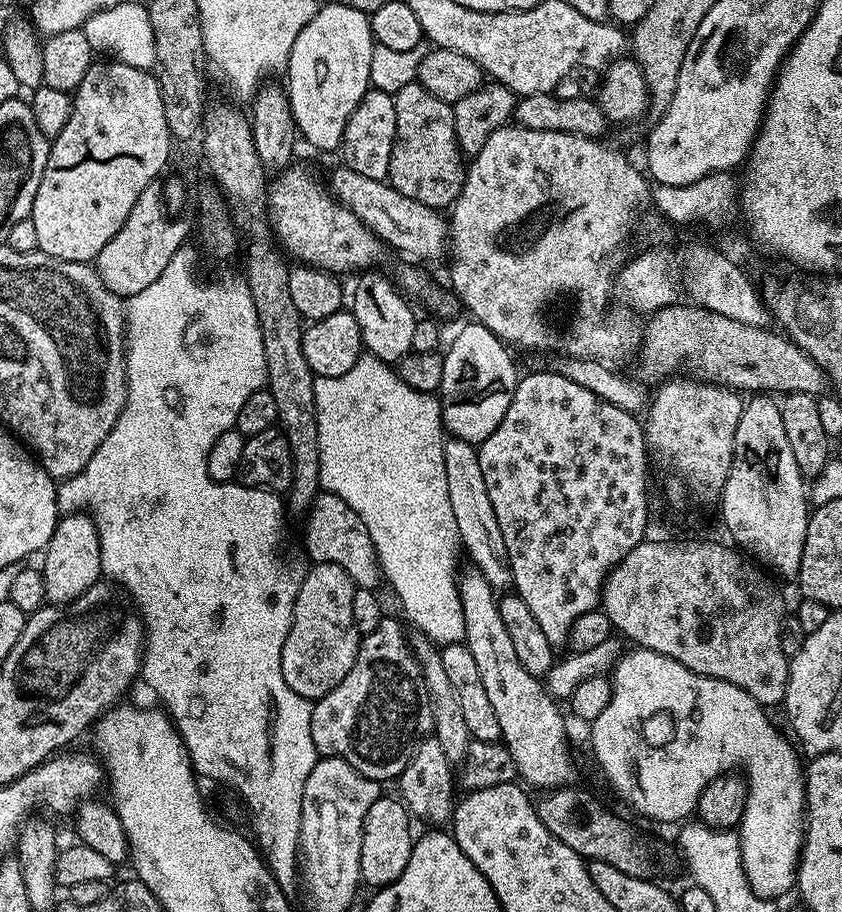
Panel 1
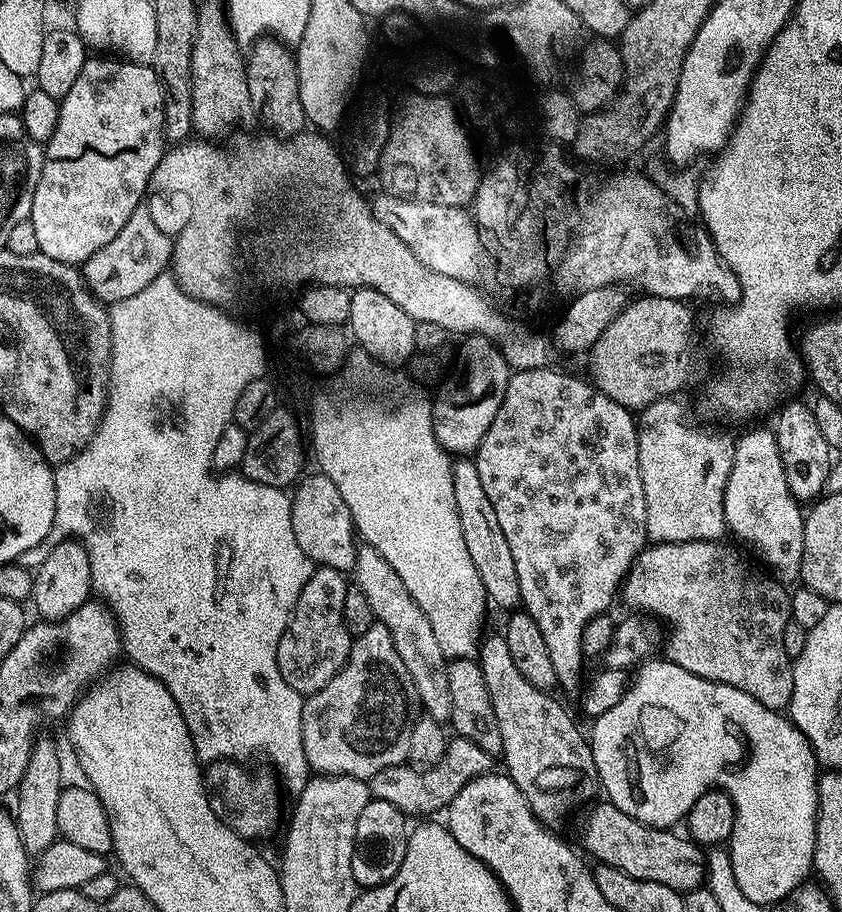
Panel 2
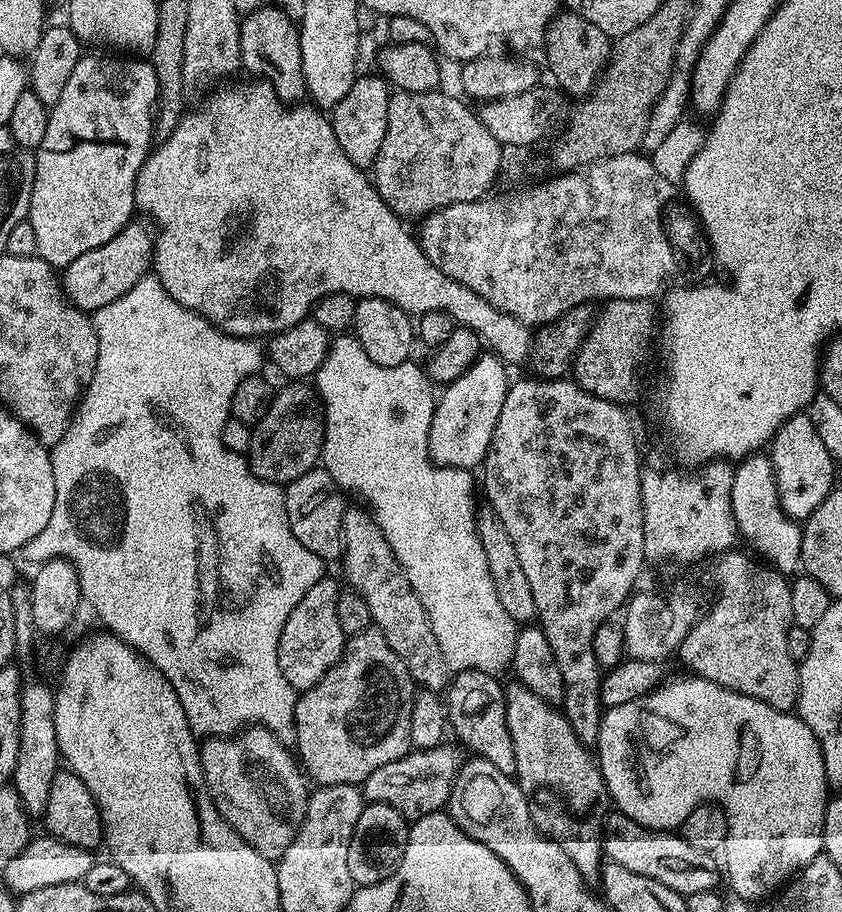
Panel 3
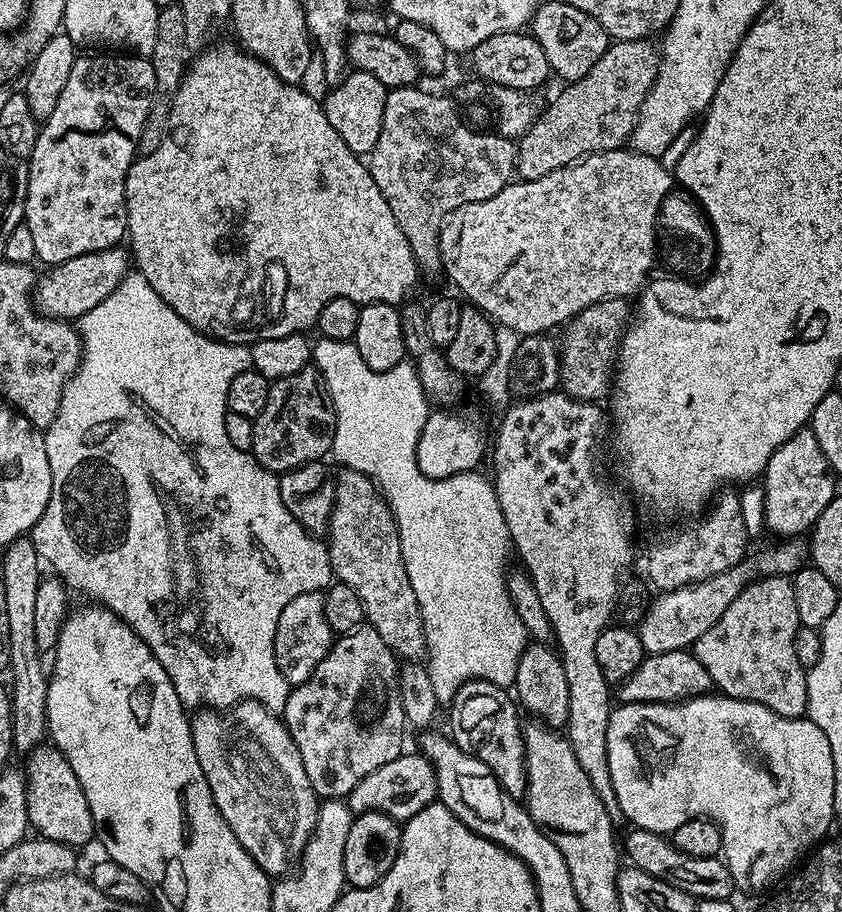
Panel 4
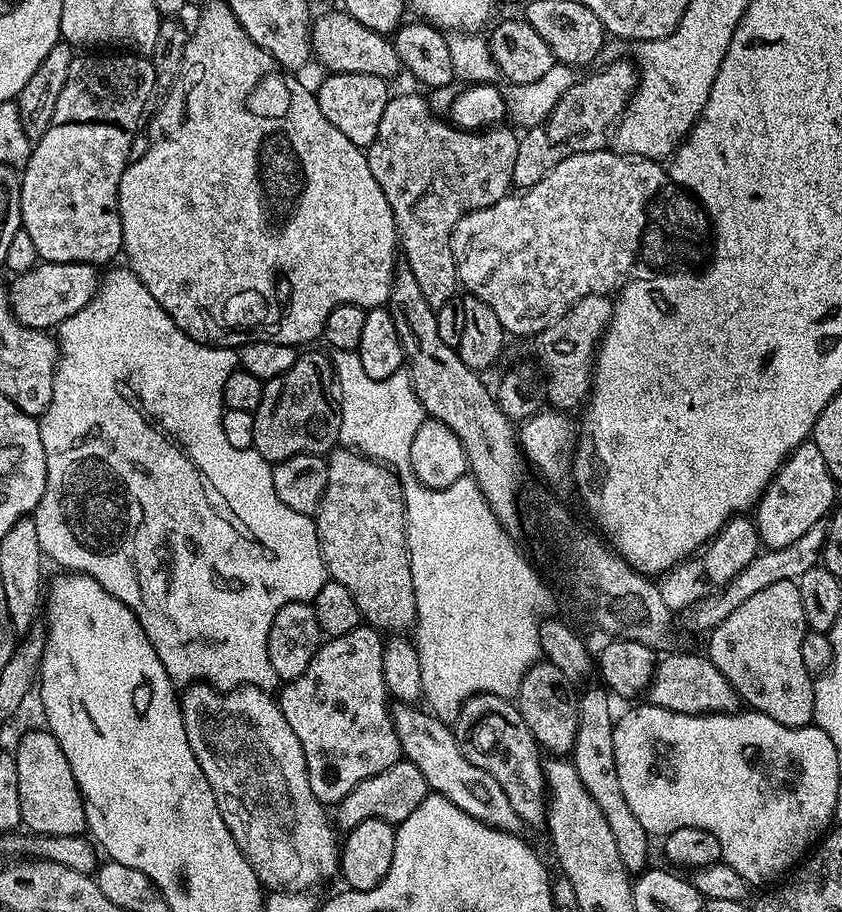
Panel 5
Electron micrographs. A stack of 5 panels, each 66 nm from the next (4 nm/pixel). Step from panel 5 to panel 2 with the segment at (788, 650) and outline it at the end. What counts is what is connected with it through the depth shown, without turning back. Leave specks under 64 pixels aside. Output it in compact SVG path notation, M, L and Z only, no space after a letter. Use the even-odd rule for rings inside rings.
M656 542L645 547L632 564L622 585L622 600L624 596L625 602L636 611L633 613L647 614L662 624L664 620L666 639L662 652L671 664L690 670L690 674L698 674L698 678L734 686L734 690L742 690L750 694L750 698L762 702L762 706L783 713L794 694L793 661L788 659L782 646L782 633L786 631L790 619L790 592L784 589L787 587L775 575L756 568L751 568L724 542Z

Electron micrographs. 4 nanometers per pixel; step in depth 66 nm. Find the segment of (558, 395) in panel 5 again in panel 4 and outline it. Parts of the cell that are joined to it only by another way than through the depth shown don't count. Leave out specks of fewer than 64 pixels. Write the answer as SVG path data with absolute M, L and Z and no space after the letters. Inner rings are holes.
M627 299L604 300L601 304L586 306L567 325L564 340L560 344L560 382L563 391L576 400L590 400L600 402L609 395L614 379L614 365L616 352L620 349L620 340L624 337L630 323L630 304Z

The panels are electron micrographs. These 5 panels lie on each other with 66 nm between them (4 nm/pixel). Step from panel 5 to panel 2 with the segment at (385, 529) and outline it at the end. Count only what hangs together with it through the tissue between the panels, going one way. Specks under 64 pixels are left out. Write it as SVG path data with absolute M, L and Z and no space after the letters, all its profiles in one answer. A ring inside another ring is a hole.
M367 546L356 549L356 566L354 569L355 587L366 594L366 600L370 602L370 610L374 610L376 623L384 624L386 630L390 630L390 638L394 638L394 650L398 650L398 658L406 670L410 670L410 682L414 682L416 699L419 707L438 723L447 725L452 719L452 703L450 702L450 674L447 656L442 654L442 646L434 639L434 630L430 630L430 622L424 617L424 611L412 598L406 586L402 586L402 580L378 554L378 550Z

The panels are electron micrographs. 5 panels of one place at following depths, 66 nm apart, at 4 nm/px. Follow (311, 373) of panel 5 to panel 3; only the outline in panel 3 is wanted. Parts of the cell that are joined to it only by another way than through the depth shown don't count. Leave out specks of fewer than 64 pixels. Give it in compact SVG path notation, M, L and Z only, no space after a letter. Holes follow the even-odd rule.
M288 382L285 388L275 389L270 410L260 421L251 425L252 437L246 453L248 468L262 482L281 486L302 478L321 463L320 451L324 441L324 418L317 393L307 383Z

